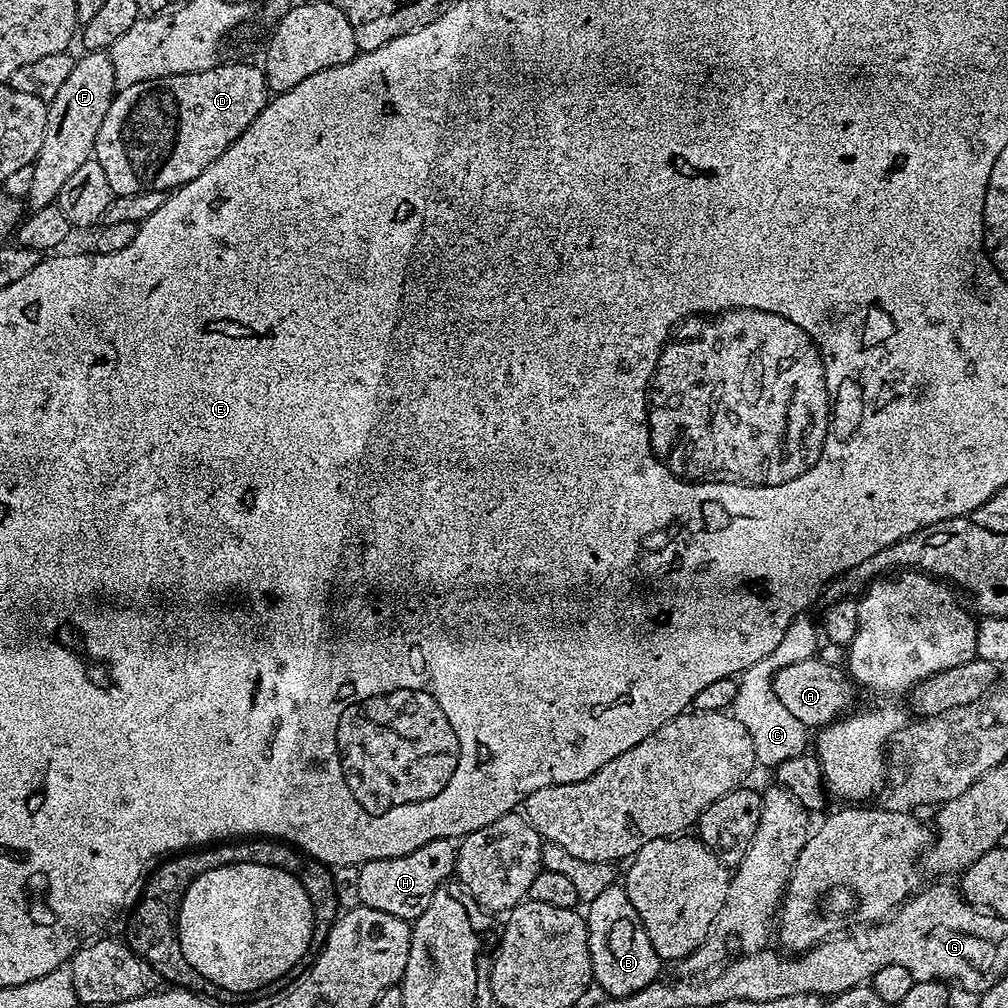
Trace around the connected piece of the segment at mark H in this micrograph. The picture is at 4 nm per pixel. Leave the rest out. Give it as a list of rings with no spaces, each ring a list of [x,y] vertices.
[[[431,840],[426,846],[418,846],[410,854],[402,854],[394,858],[378,858],[367,860],[359,865],[358,874],[359,897],[361,905],[374,910],[382,910],[382,914],[394,914],[394,918],[414,922],[430,906],[430,898],[456,870],[457,845],[452,840]]]

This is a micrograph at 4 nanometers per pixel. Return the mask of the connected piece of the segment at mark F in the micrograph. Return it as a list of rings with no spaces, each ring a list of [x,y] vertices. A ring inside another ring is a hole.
[[[85,51],[83,55],[84,57],[76,60],[74,70],[70,70],[66,83],[58,90],[58,94],[54,94],[54,98],[47,101],[46,134],[42,134],[42,150],[36,155],[32,167],[34,182],[30,182],[30,190],[26,197],[27,203],[32,203],[33,209],[57,203],[57,196],[62,190],[63,184],[73,177],[77,169],[81,169],[83,163],[93,159],[96,150],[96,135],[102,126],[102,118],[106,118],[106,110],[110,110],[112,98],[118,91],[114,78],[114,66],[107,51]]]

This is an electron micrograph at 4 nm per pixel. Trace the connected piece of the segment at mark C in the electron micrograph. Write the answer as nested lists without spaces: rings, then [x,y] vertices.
[[[798,614],[786,626],[786,634],[782,634],[782,642],[766,654],[754,666],[750,666],[742,673],[739,673],[736,686],[736,697],[732,703],[730,712],[736,717],[742,726],[746,726],[746,734],[750,734],[750,742],[754,742],[754,754],[756,755],[756,764],[762,766],[765,764],[768,770],[774,770],[786,758],[794,758],[809,747],[810,732],[804,727],[782,702],[778,702],[778,694],[774,694],[772,679],[782,666],[790,666],[793,662],[802,662],[803,660],[813,659],[817,655],[818,649],[818,628],[817,625],[807,617],[806,614]]]

